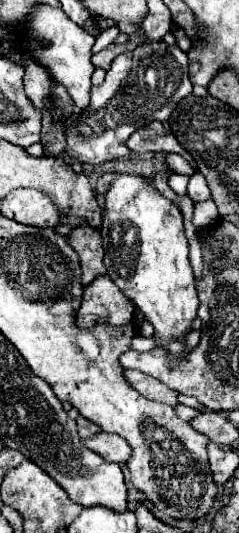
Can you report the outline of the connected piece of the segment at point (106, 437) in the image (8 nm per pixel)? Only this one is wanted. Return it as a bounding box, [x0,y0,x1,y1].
[84,434,132,464]

